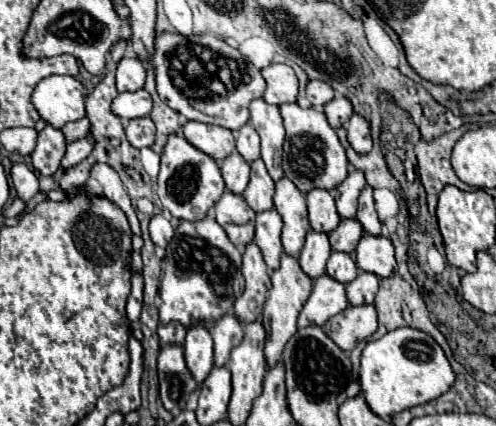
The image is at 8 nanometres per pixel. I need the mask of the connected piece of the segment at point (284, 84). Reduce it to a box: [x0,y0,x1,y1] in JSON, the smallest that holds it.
[262,64,298,106]

